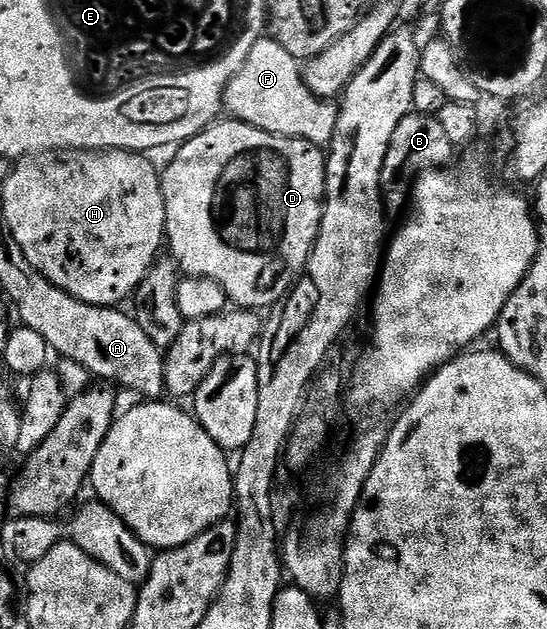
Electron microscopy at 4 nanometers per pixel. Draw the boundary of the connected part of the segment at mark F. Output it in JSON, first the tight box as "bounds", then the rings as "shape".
{"bounds":[224,37,337,148],"shape":[[[262,37],[252,46],[242,69],[232,75],[224,91],[227,114],[241,123],[291,139],[305,139],[315,147],[327,148],[334,137],[337,108],[310,93],[304,84],[301,64],[271,37]]]}

